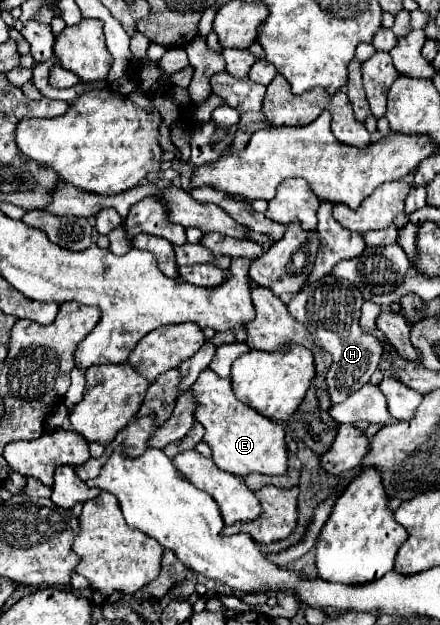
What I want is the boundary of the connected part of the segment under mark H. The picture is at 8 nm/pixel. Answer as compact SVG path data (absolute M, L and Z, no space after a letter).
M326 275L310 285L306 285L296 297L288 303L288 313L306 325L316 345L320 343L324 351L332 355L332 367L328 367L324 379L326 379L326 391L332 405L344 403L350 393L358 391L364 383L370 381L370 375L376 371L382 345L374 335L368 335L360 329L360 307L362 307L362 295L360 291L348 283L348 281L336 281L336 277Z

